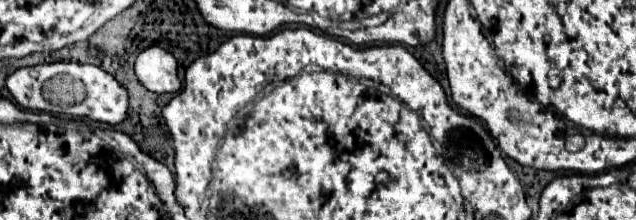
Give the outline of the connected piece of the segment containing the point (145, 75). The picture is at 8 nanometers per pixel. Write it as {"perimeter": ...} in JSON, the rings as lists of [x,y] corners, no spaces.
{"perimeter":[[[150,46],[138,54],[134,72],[142,86],[148,88],[150,92],[164,94],[180,90],[176,60],[170,52],[166,52],[160,46]]]}

